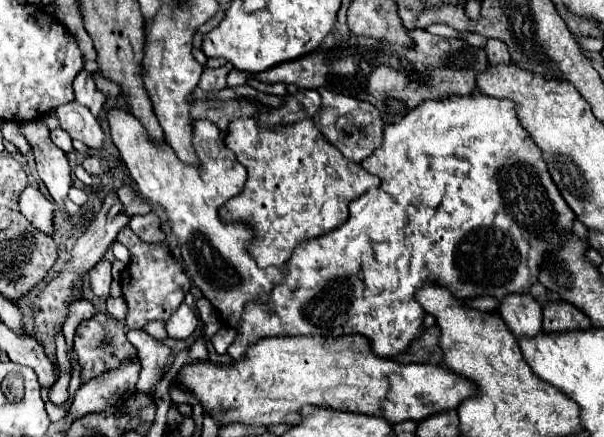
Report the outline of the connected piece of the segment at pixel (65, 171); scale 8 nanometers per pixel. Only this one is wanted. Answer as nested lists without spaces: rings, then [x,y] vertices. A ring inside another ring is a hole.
[[[34,119],[32,123],[20,123],[18,127],[32,147],[32,153],[36,157],[38,177],[44,181],[58,207],[66,213],[62,199],[64,195],[68,195],[68,189],[72,185],[66,153],[50,141],[50,131],[42,119]]]

